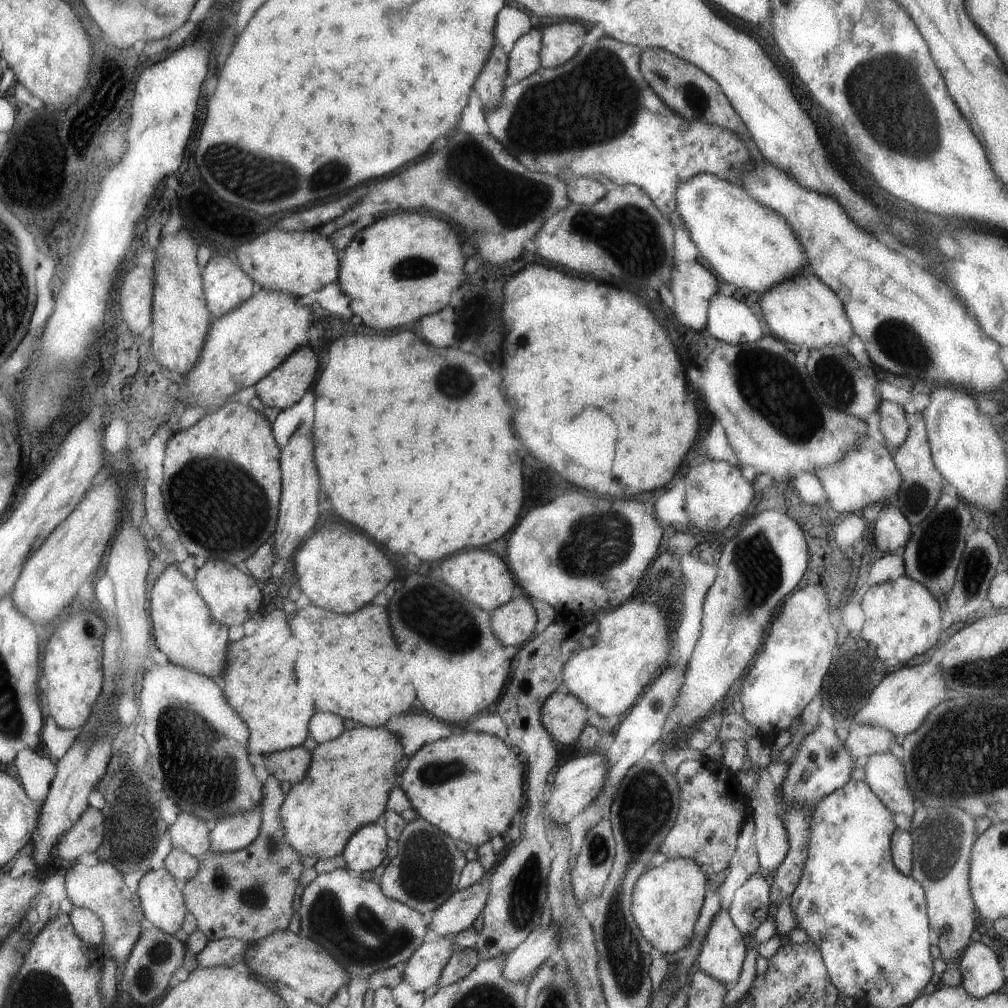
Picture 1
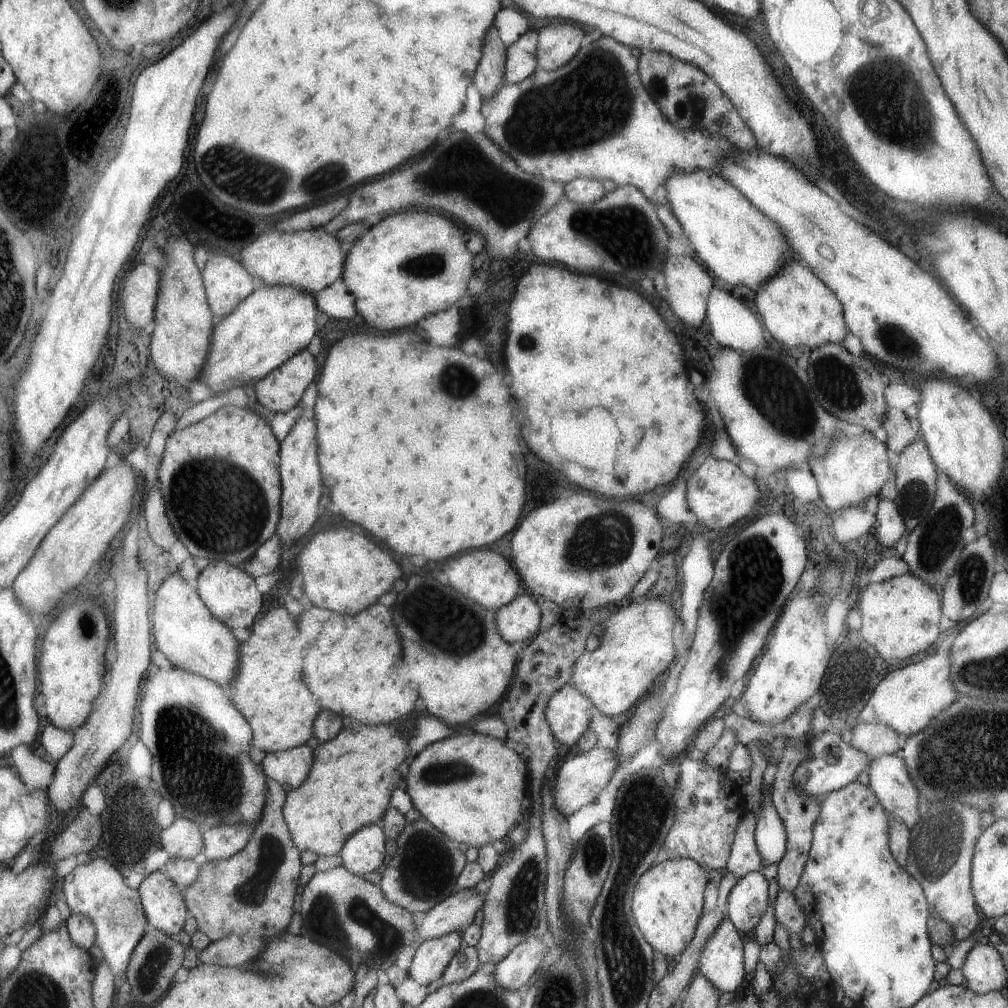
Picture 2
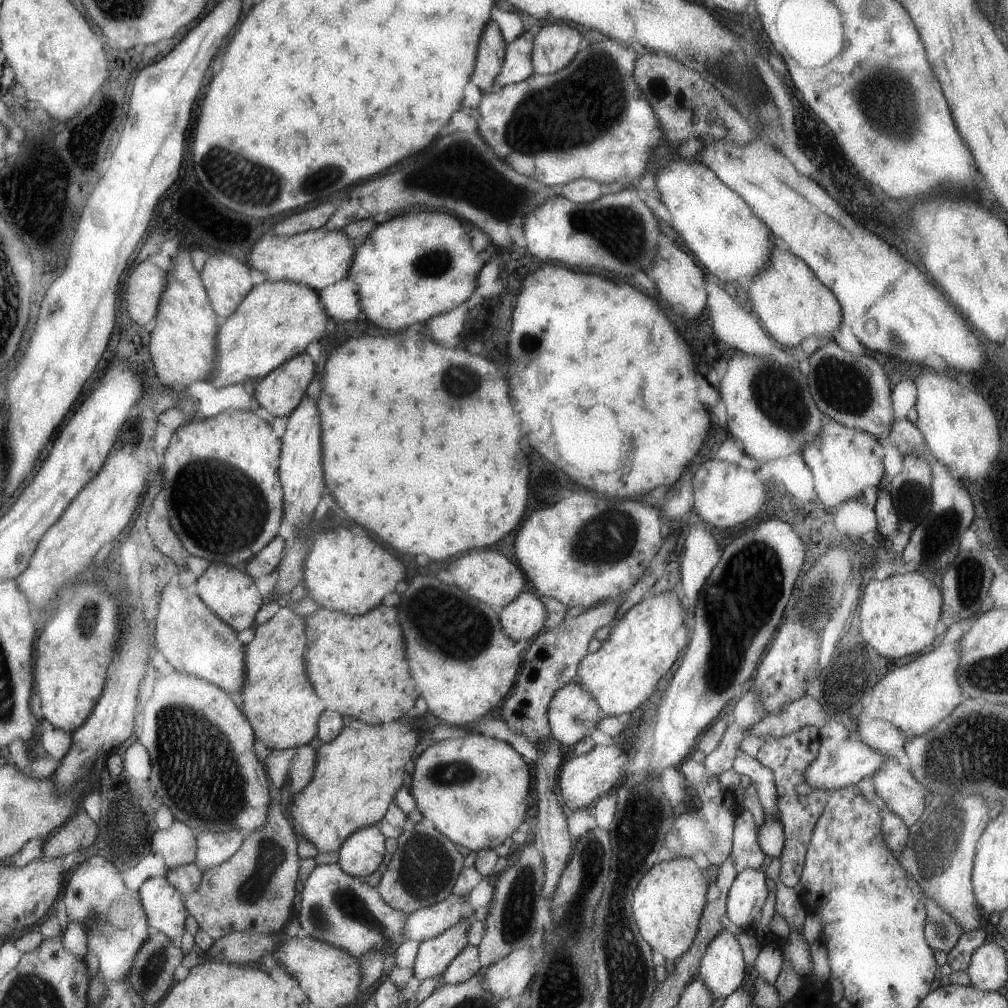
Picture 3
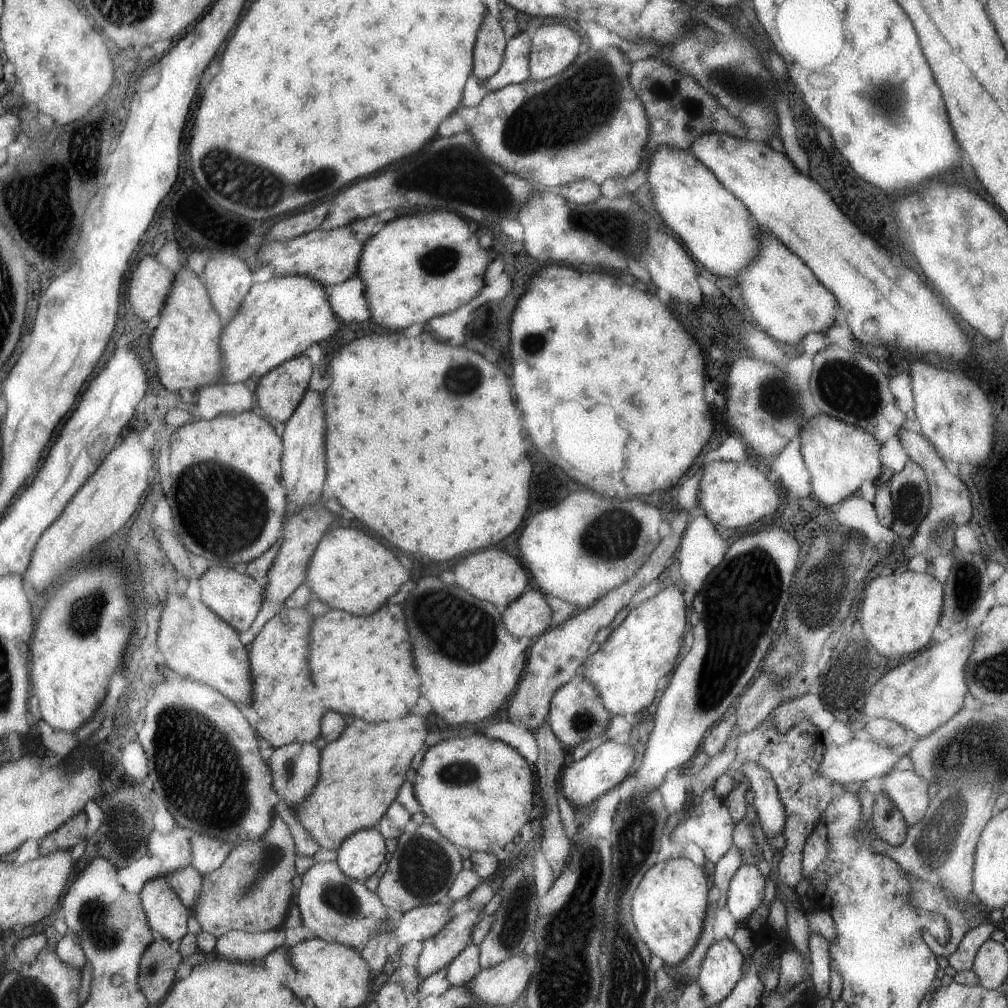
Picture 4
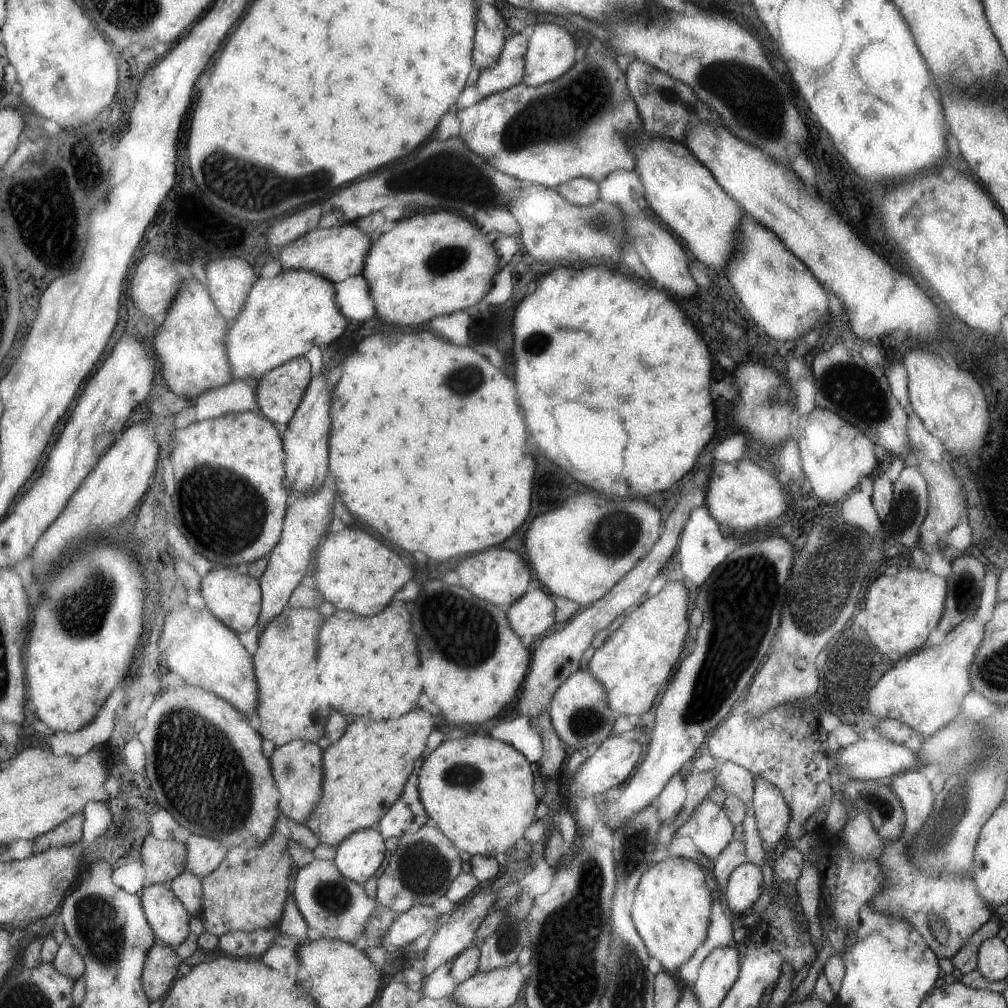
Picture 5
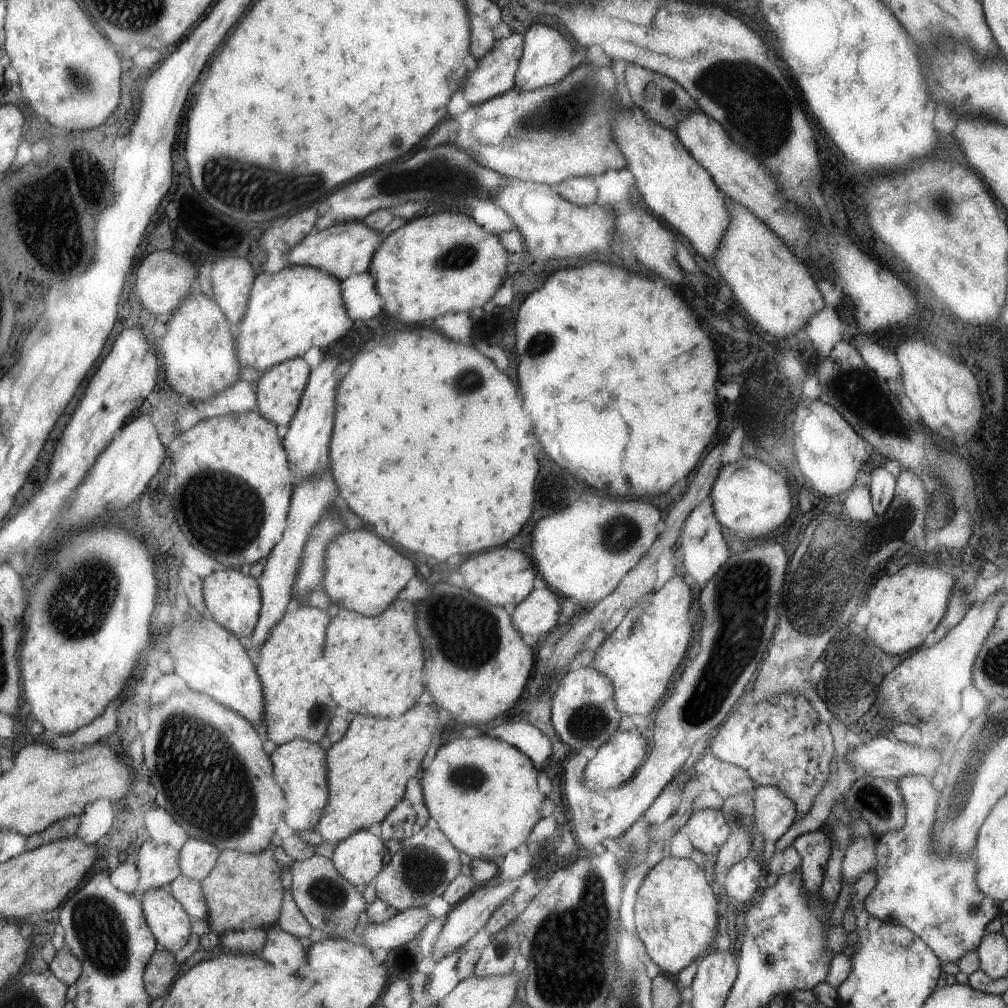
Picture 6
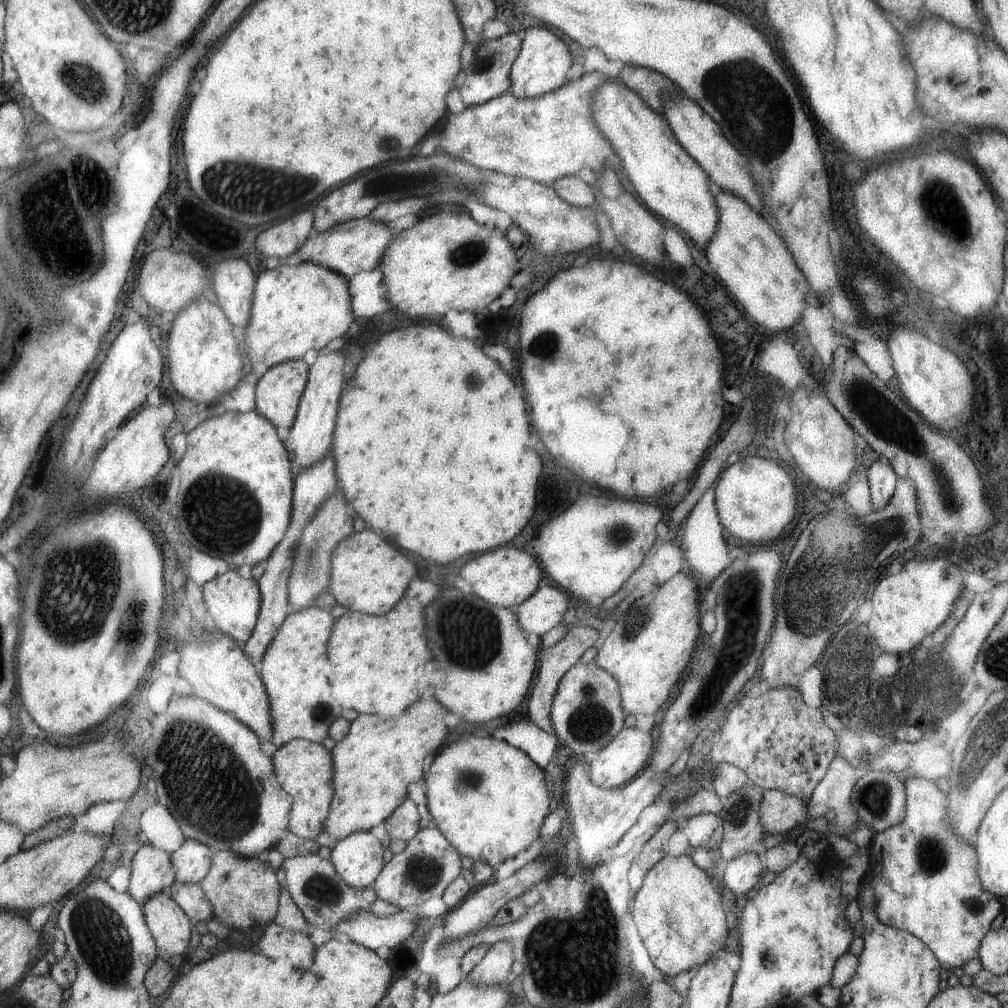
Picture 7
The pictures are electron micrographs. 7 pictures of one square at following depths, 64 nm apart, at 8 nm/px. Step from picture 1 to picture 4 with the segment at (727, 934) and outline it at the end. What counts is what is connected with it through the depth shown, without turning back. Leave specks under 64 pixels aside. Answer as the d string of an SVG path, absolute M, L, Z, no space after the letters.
M731 938L713 942L699 966L697 984L703 990L707 1006L721 1004L743 978L743 954Z

